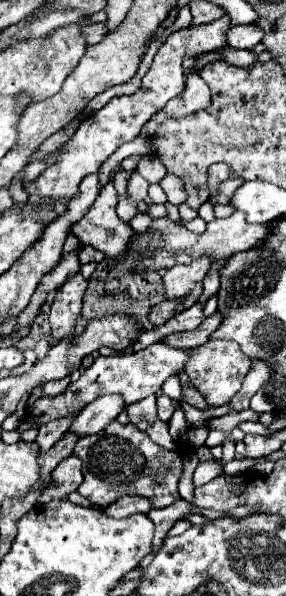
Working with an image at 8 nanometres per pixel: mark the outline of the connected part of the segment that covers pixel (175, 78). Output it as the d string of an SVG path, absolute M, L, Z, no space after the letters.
M223 16L219 20L213 20L209 24L201 24L201 26L193 26L189 30L179 30L179 32L171 32L165 40L165 44L157 50L151 68L147 70L147 74L141 80L141 86L135 94L131 96L119 96L109 100L101 110L97 110L95 114L91 114L89 118L85 118L77 132L73 134L71 142L65 144L65 152L61 154L61 160L57 160L57 164L53 164L53 168L49 168L49 172L43 172L33 184L29 184L29 188L25 188L29 194L33 196L43 196L43 198L67 198L77 194L79 182L81 178L85 178L89 172L97 172L99 166L125 142L131 142L143 128L143 124L147 120L153 118L153 114L161 112L165 108L165 104L171 98L177 98L183 94L185 90L185 72L181 62L185 58L197 58L205 52L211 50L223 50L227 48L227 30L231 28L231 20L229 16Z

